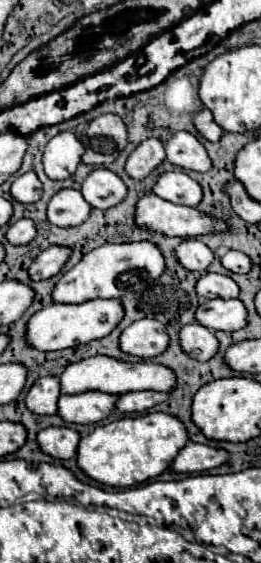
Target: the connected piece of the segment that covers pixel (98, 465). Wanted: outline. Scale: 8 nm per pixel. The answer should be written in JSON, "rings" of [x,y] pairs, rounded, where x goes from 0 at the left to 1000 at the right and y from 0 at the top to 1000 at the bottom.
{"rings":[[[567,734],[544,741],[475,741],[414,755],[383,755],[345,773],[314,776],[291,798],[291,822],[345,851],[391,861],[513,865],[628,840],[713,787],[705,755],[659,737]]]}

